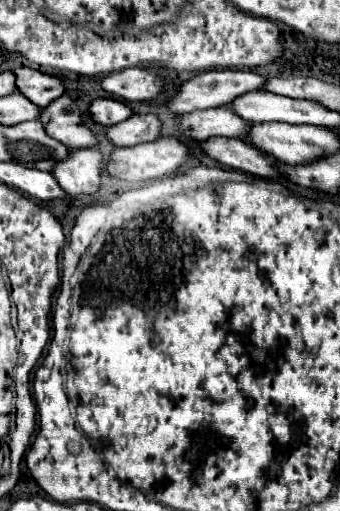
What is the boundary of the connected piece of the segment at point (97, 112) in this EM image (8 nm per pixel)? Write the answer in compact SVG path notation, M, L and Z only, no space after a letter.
M105 96L105 98L97 98L91 108L89 108L93 120L101 126L113 126L119 124L127 118L133 116L133 108L127 106L125 102L113 98L113 96Z

